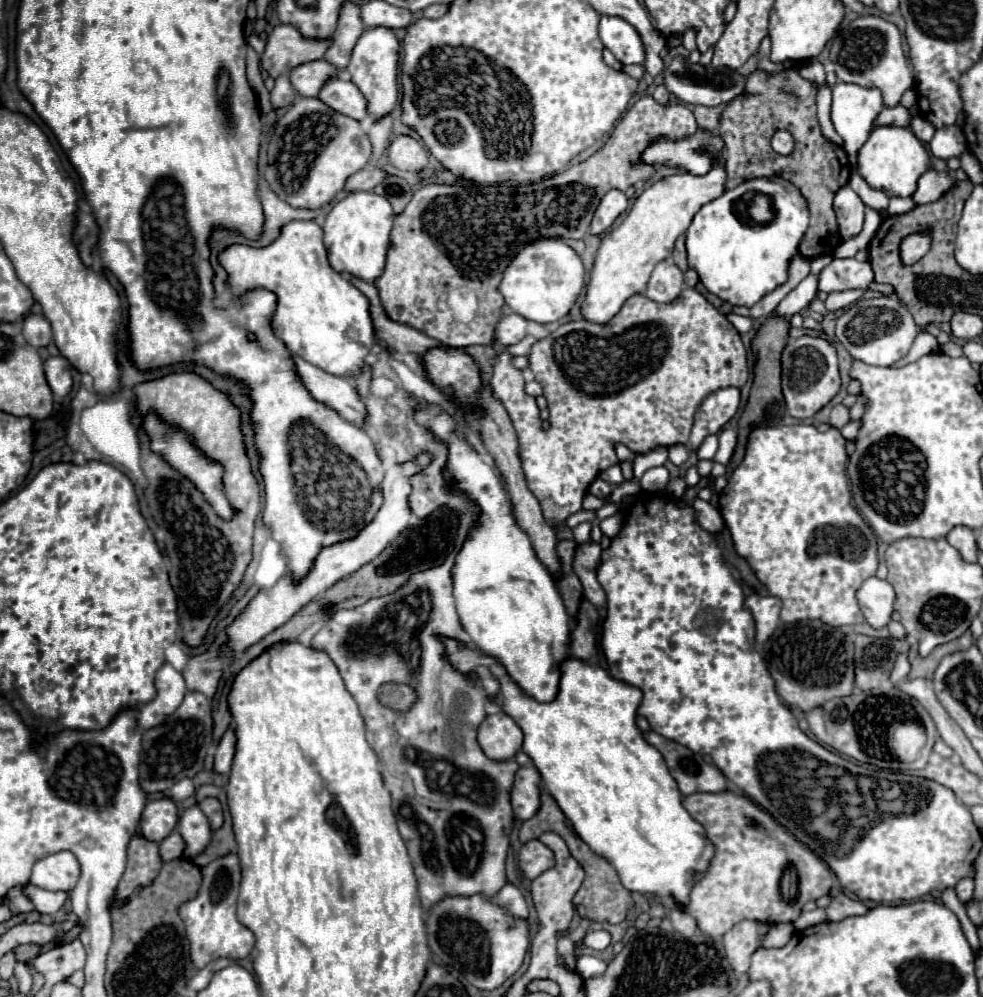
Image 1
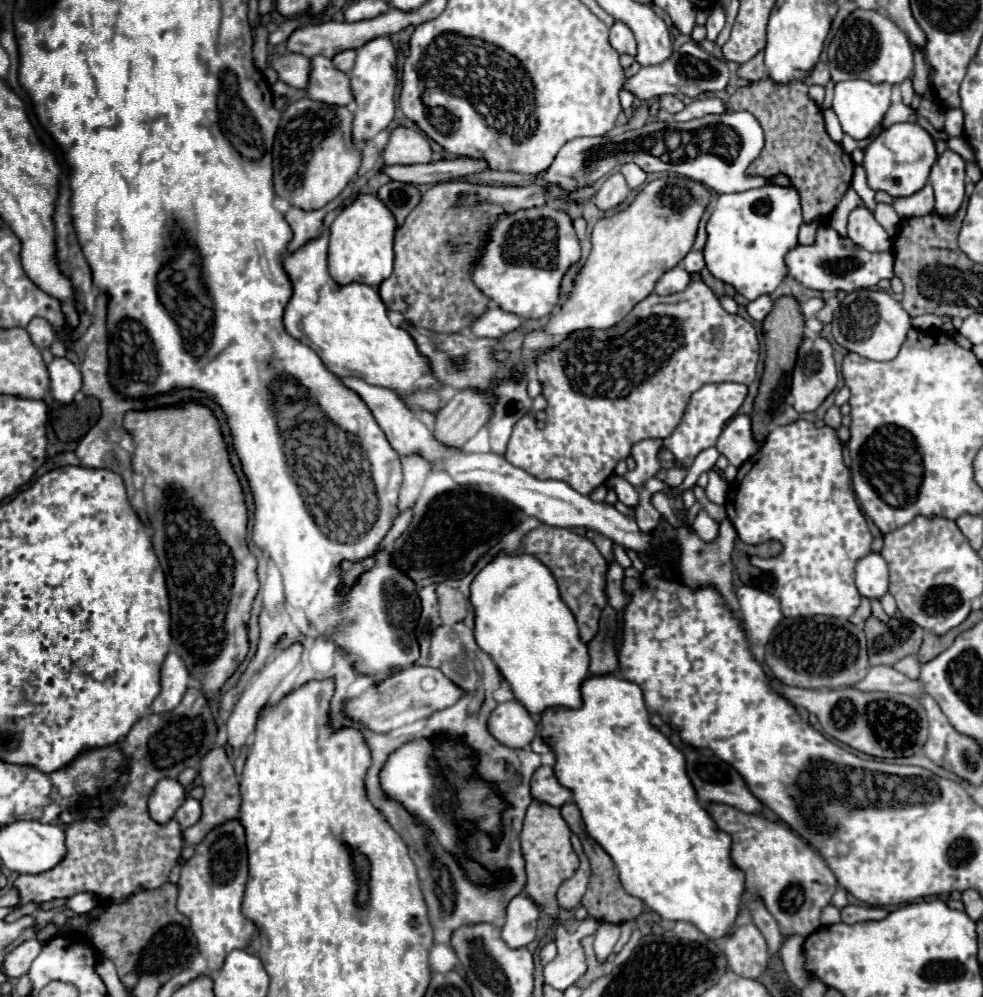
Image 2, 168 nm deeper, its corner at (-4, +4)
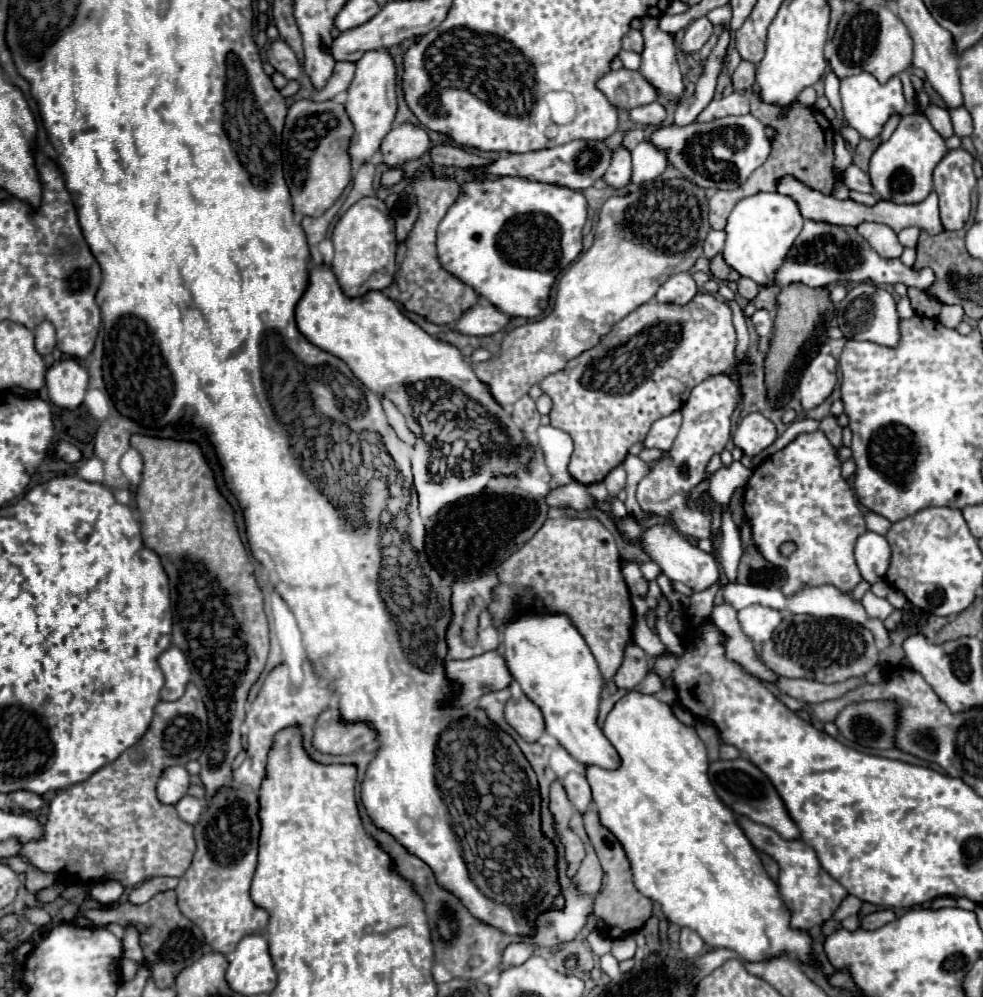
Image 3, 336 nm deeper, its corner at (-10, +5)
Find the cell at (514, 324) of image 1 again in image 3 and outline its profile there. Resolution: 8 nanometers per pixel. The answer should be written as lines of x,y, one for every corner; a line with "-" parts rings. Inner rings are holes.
488,302
474,304
456,322
456,330
466,336
488,336
502,330
508,324
508,316

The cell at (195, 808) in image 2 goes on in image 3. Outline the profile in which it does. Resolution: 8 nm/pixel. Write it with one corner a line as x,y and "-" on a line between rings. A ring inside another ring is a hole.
184,796
184,798
180,798
180,800
174,804
174,808
176,808
178,816
180,816
184,822
188,822
188,824
196,824
196,822
198,822
198,816
202,814
202,804
200,804
200,800
194,798
194,796

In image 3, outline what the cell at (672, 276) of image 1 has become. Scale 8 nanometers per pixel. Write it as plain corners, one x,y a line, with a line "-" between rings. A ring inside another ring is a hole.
680,272
670,276
656,292
654,300
662,304
688,304
698,294
696,282
690,272

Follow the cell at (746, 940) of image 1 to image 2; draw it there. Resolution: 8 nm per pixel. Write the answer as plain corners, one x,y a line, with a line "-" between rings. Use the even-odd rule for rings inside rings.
740,925
726,937
724,953
730,969
748,979
758,979
768,965
768,951
762,933
752,925

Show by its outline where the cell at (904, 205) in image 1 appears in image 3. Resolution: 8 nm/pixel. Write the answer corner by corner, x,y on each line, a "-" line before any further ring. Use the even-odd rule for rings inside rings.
852,164
850,168
846,168
846,172
844,172
844,184
850,190
856,190
856,192
874,192
868,174
862,172
856,164

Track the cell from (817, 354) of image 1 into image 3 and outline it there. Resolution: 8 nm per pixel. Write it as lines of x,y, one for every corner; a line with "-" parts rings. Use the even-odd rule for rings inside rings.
818,354
802,374
797,398
804,410
820,406
836,386
836,360
828,354

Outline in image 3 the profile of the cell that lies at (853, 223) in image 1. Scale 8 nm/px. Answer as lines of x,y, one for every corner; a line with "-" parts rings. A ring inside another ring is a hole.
862,222
858,226
858,234
882,256
882,258
900,258
902,254
902,244
898,242
896,232
878,222

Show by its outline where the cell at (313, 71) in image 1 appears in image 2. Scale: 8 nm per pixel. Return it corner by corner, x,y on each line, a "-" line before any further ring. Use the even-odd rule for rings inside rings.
286,53
282,57
276,57
272,61
272,67
278,71
280,81
294,89
308,89
310,83
310,71
312,63
308,57
298,53

